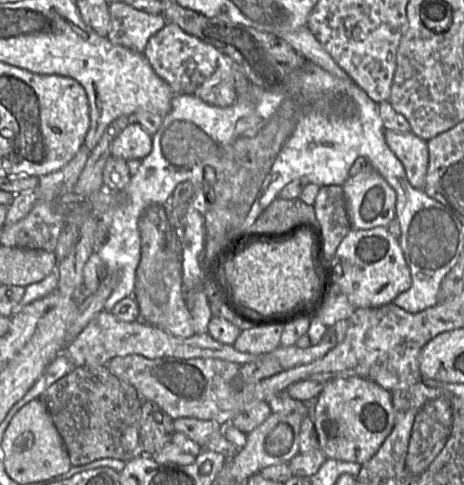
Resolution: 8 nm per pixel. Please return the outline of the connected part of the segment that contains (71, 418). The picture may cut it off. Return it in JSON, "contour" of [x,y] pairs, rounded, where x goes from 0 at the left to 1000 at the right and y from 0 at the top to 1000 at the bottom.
{"contour":[[[231,753],[159,757],[110,792],[84,823],[134,903],[155,961],[222,944],[274,955],[308,938],[300,905],[308,823],[284,794],[244,773]]]}

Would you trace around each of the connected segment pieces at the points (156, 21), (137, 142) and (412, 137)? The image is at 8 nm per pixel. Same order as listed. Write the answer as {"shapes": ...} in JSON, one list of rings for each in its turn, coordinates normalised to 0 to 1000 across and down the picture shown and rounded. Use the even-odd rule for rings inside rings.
{"shapes":[[[[267,4],[237,6],[235,29],[233,82],[293,109],[308,109],[321,80],[362,47],[349,29],[317,29]]],[[[282,249],[254,278],[239,303],[239,322],[278,330],[306,330],[328,311],[328,280],[297,254]]],[[[830,268],[828,276],[834,301],[866,336],[886,384],[912,390],[925,332],[920,291],[888,272]]]]}

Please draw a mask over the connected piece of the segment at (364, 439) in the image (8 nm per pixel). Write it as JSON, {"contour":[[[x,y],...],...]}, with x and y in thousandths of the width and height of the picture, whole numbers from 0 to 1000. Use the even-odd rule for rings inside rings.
{"contour":[[[722,777],[698,792],[679,825],[655,829],[675,866],[685,924],[703,946],[782,957],[819,924],[849,878],[843,808],[776,777]]]}

